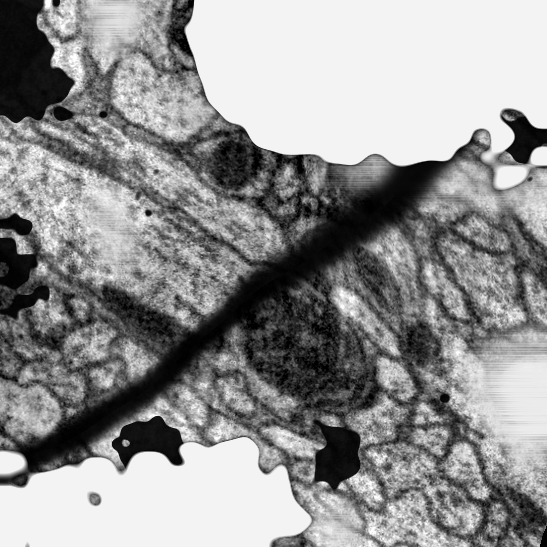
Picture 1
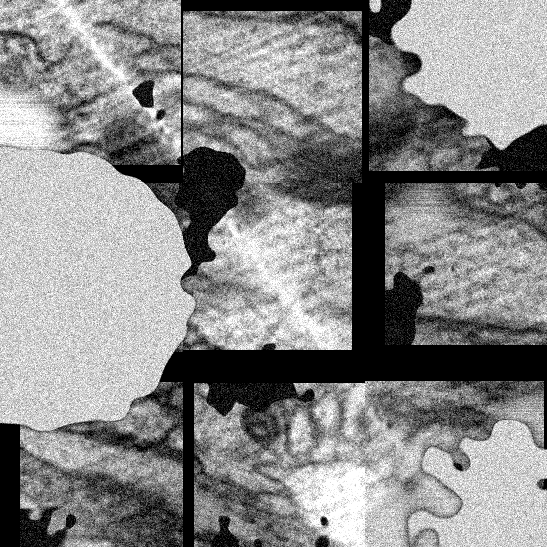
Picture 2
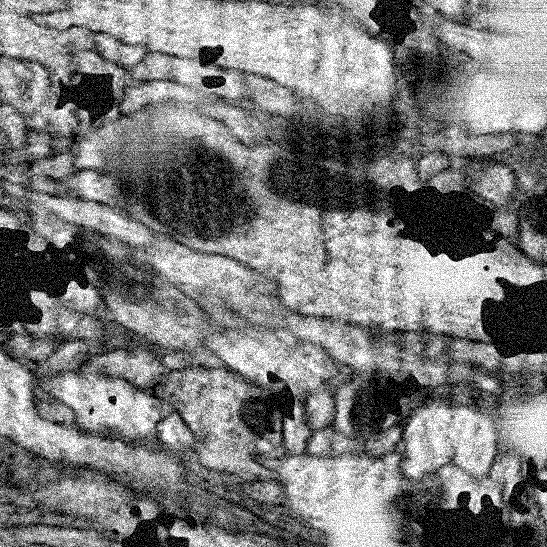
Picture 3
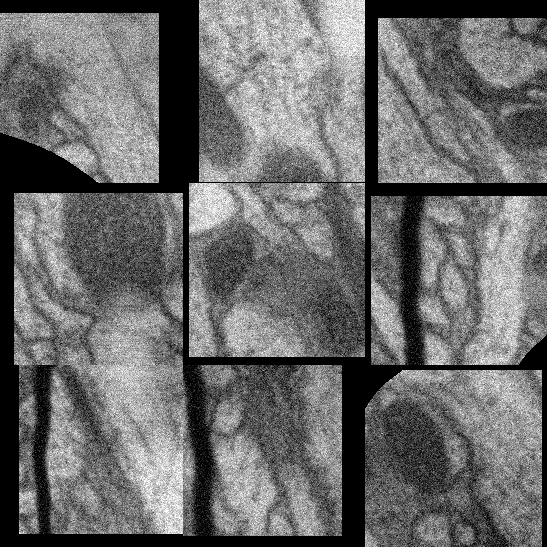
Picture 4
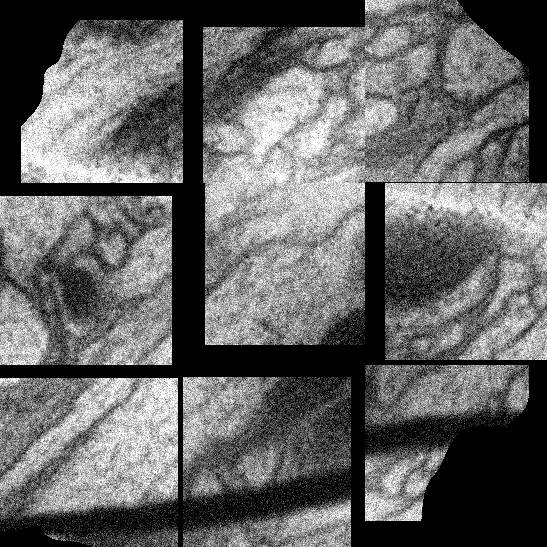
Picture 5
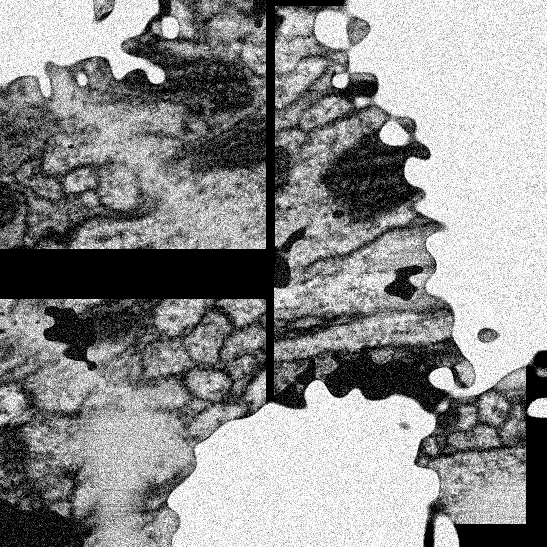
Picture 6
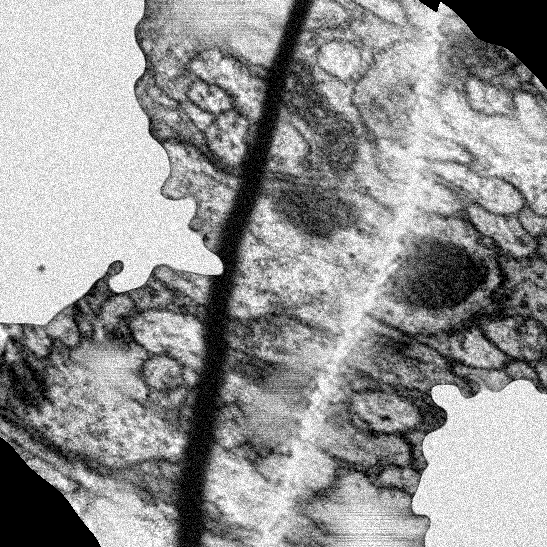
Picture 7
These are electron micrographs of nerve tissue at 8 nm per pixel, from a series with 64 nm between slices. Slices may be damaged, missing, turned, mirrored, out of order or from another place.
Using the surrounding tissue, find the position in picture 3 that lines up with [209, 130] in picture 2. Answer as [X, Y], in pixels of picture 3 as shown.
[206, 112]

